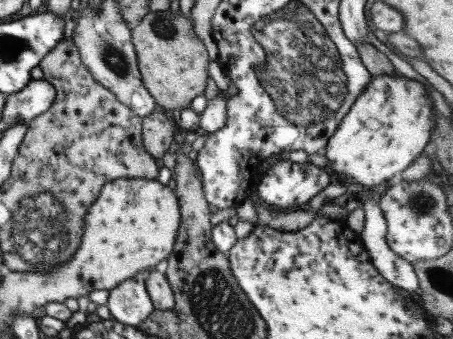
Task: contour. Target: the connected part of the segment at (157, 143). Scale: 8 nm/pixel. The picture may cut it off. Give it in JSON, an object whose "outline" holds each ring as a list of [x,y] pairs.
{"outline":[[[152,111],[141,118],[141,141],[150,156],[161,158],[170,146],[174,123],[162,111]]]}

